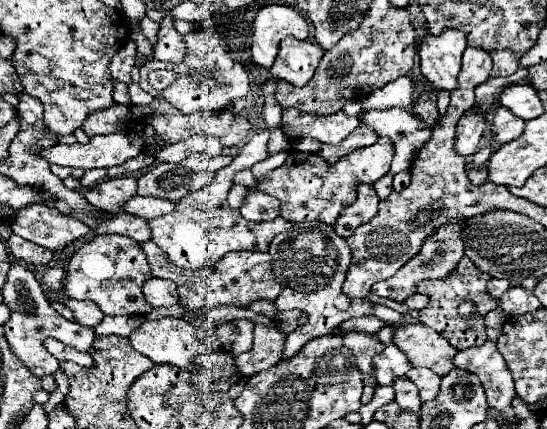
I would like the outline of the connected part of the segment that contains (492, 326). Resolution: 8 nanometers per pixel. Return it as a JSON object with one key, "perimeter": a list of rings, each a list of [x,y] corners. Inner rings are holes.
{"perimeter":[[[501,307],[492,310],[485,316],[487,339],[496,341],[501,334],[501,328],[509,319],[509,316],[502,310]]]}

